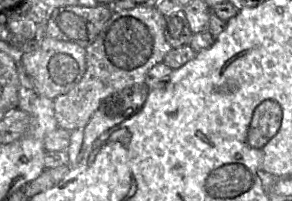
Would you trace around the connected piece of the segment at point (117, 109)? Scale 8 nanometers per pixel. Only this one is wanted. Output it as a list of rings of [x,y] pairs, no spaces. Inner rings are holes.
[[[143,83],[126,88],[104,99],[83,129],[84,151],[88,150],[103,133],[139,112],[148,94],[149,89]]]

